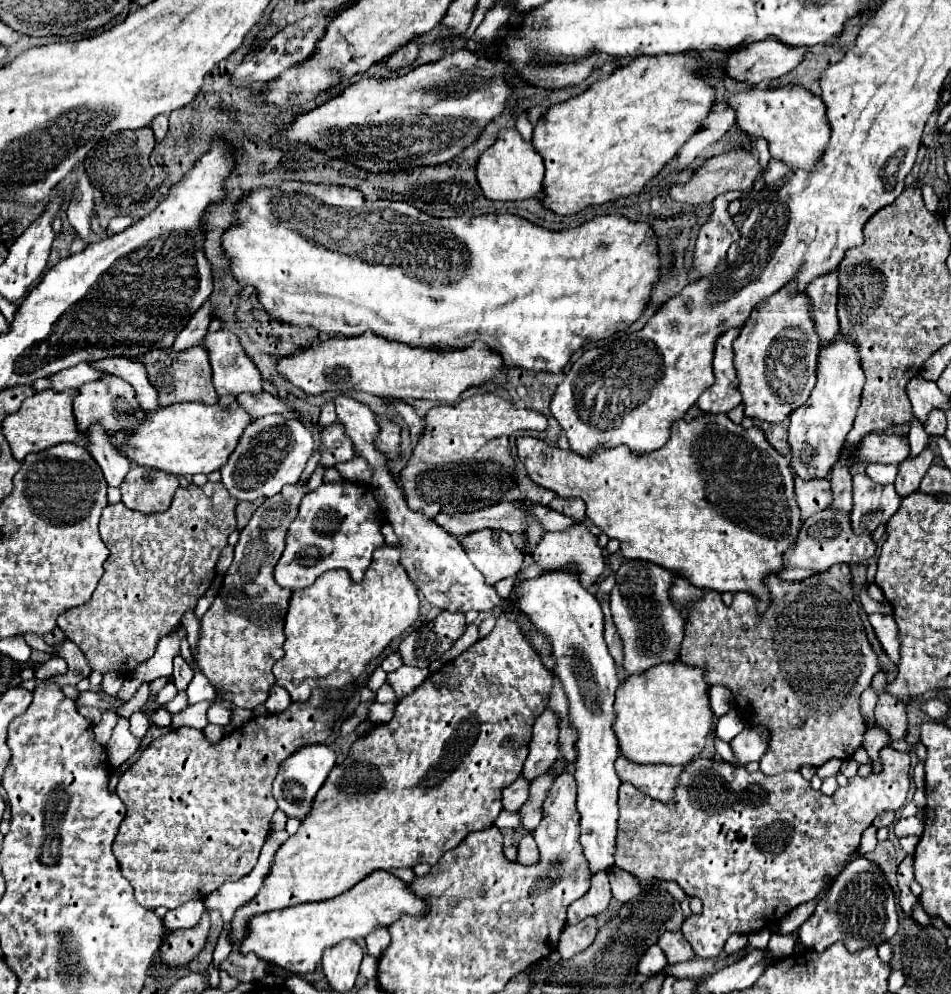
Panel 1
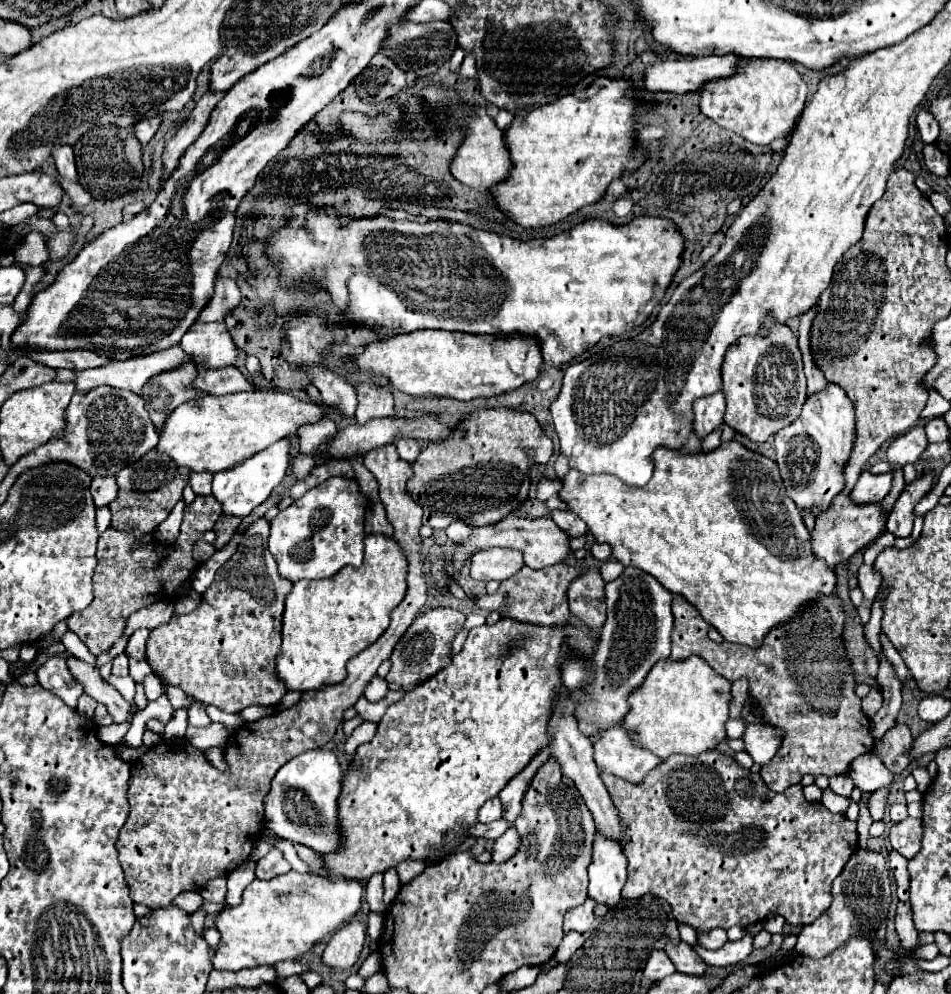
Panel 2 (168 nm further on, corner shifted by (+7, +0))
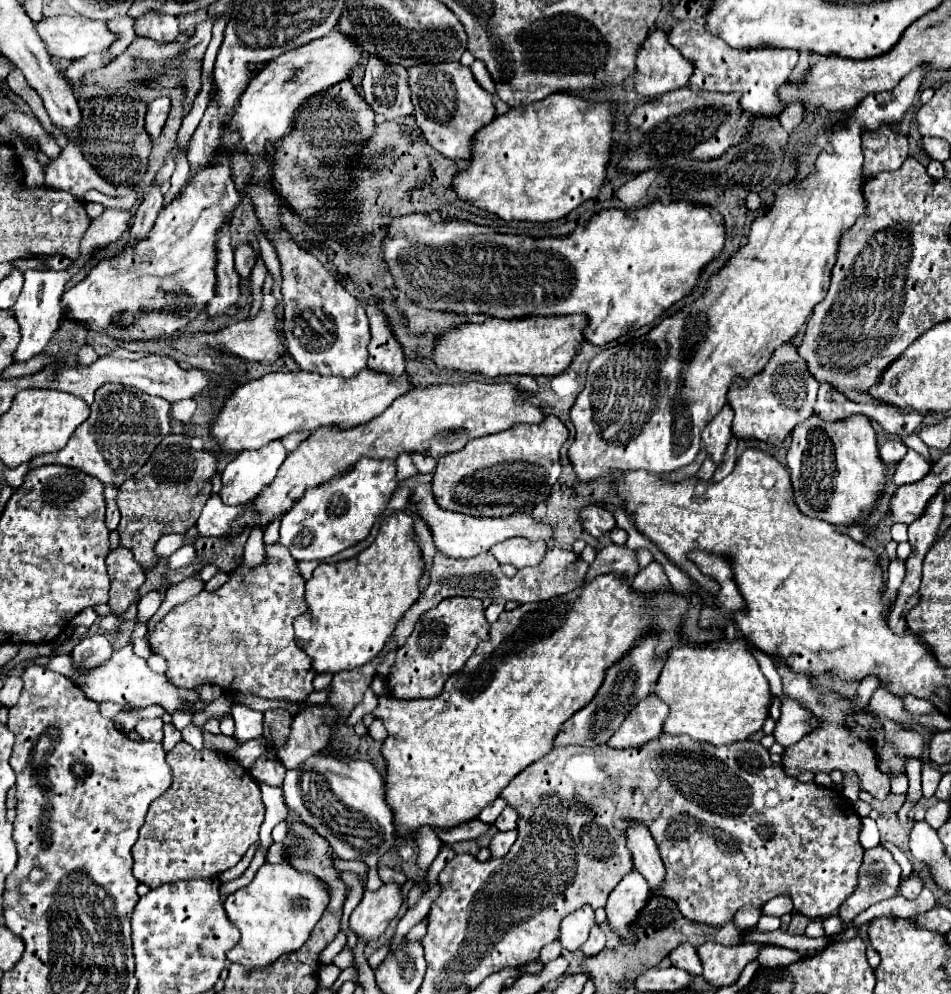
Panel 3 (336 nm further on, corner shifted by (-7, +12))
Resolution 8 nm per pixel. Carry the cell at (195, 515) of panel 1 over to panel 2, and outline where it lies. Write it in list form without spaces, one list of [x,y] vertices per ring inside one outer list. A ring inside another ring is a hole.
[[[212,494],[196,496],[184,508],[184,520],[180,534],[172,546],[160,546],[154,538],[154,532],[142,534],[140,538],[134,532],[118,530],[108,526],[106,532],[98,538],[98,566],[94,570],[94,600],[82,612],[68,616],[66,624],[94,656],[108,652],[122,636],[130,614],[156,604],[158,600],[172,602],[182,594],[182,588],[192,582],[194,570],[200,568],[200,562],[194,558],[194,546],[204,536],[206,530],[212,530],[216,520],[222,514],[222,504],[216,504]]]

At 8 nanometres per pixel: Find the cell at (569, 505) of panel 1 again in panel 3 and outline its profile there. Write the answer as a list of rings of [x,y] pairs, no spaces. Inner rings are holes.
[[[590,506],[590,508],[584,508],[584,528],[588,528],[592,536],[600,538],[602,534],[616,528],[616,518],[610,510],[602,506]]]

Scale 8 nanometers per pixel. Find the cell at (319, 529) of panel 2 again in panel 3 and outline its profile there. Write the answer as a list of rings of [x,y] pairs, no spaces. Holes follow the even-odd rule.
[[[364,458],[352,472],[346,472],[320,488],[308,490],[304,498],[282,516],[280,544],[286,546],[296,560],[330,560],[370,536],[376,518],[386,510],[396,488],[396,464],[392,460]]]

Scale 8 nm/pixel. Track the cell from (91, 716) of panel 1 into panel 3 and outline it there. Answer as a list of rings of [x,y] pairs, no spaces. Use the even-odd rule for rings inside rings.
[[[90,636],[84,638],[72,652],[74,664],[80,668],[96,668],[108,660],[112,652],[112,644],[106,636]]]

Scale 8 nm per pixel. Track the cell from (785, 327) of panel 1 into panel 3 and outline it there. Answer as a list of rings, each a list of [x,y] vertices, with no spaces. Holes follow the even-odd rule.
[[[784,344],[776,348],[766,368],[756,374],[756,378],[744,382],[742,386],[732,384],[728,390],[728,406],[734,410],[732,432],[742,440],[762,440],[772,446],[784,442],[784,438],[802,424],[808,416],[812,416],[812,408],[816,404],[818,382],[806,370],[804,360],[800,360],[796,348],[792,344]]]

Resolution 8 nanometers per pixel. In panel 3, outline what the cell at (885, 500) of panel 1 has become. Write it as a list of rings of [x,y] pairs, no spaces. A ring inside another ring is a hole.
[[[908,450],[904,460],[900,460],[900,464],[896,466],[894,484],[896,486],[914,484],[914,482],[922,480],[930,472],[930,468],[932,468],[932,460],[930,458],[924,458],[916,450]]]

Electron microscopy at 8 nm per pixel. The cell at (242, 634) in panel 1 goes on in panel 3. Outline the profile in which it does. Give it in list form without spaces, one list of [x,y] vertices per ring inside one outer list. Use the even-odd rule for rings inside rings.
[[[282,544],[266,546],[268,560],[258,568],[238,566],[230,580],[214,592],[202,590],[184,604],[174,606],[154,628],[148,642],[154,654],[160,654],[168,662],[168,680],[178,688],[196,688],[200,684],[220,684],[224,690],[250,692],[268,700],[304,702],[312,692],[312,680],[316,676],[312,658],[294,640],[294,620],[308,612],[304,600],[304,580],[296,570],[296,560]]]

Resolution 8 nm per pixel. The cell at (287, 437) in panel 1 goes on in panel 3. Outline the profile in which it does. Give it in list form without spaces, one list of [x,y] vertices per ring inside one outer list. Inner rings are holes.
[[[280,440],[258,450],[244,450],[222,472],[220,498],[228,506],[250,502],[262,486],[270,484],[286,460],[286,448]]]

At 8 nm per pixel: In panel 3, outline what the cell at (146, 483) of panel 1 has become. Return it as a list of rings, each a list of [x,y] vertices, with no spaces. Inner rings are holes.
[[[168,434],[162,444],[158,444],[156,452],[150,456],[148,464],[144,468],[140,468],[140,472],[132,478],[126,480],[120,488],[118,488],[118,496],[116,496],[116,506],[120,510],[120,524],[118,524],[118,534],[120,534],[120,546],[128,548],[134,554],[134,560],[140,564],[140,568],[144,572],[150,572],[158,566],[158,556],[154,552],[156,542],[160,540],[160,536],[164,534],[186,534],[198,520],[206,500],[210,498],[212,492],[212,476],[218,470],[218,454],[220,454],[220,446],[212,446],[212,448],[204,448],[204,450],[192,450],[188,444],[188,438],[184,434]]]

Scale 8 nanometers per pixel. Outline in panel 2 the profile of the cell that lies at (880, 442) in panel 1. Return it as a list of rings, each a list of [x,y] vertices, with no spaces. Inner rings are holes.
[[[916,426],[890,440],[886,458],[892,466],[904,466],[908,462],[916,462],[926,446],[928,446],[928,440],[926,440],[924,428]]]

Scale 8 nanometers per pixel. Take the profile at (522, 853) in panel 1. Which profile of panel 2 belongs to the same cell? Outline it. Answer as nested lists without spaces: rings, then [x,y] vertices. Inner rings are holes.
[[[508,828],[508,830],[502,834],[502,838],[498,838],[498,840],[494,842],[492,860],[494,860],[494,862],[506,862],[506,860],[510,860],[510,858],[518,852],[520,844],[522,844],[522,840],[520,840],[516,828]]]

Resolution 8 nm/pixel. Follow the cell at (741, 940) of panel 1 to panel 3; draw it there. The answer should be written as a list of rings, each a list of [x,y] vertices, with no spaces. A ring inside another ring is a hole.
[[[762,916],[760,918],[760,922],[758,922],[758,930],[762,930],[762,932],[766,932],[766,930],[776,930],[776,928],[780,928],[780,924],[782,924],[782,920],[780,918],[776,918],[776,916]]]

